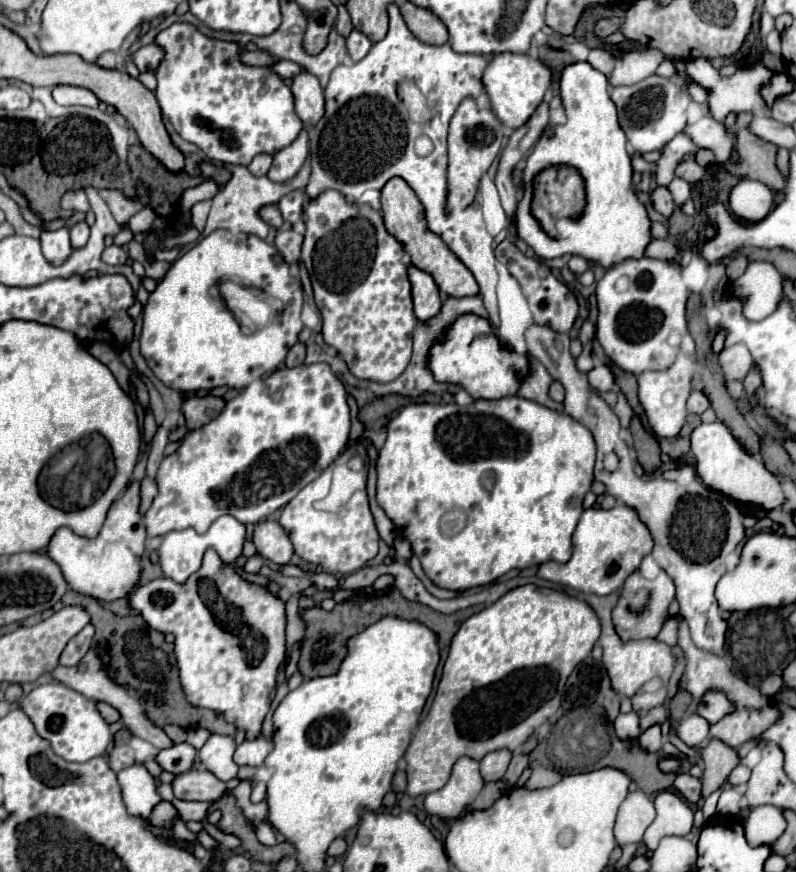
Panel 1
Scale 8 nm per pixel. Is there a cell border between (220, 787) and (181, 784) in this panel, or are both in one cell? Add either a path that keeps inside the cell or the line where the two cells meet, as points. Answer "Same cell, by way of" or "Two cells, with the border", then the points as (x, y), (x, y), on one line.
Same cell, by way of (201, 786)

